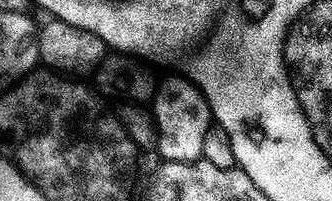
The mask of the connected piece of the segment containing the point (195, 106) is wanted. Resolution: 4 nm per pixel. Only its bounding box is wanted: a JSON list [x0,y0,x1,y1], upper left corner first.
[151,75,211,161]

